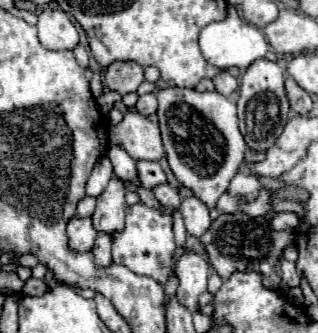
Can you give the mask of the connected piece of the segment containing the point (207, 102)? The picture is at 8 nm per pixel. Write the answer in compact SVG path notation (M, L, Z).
M162 88L158 92L158 120L160 120L166 158L176 180L186 188L190 188L194 196L200 198L208 208L214 208L218 196L228 190L228 184L238 172L246 152L244 136L238 130L236 106L218 92L196 92L190 88Z

